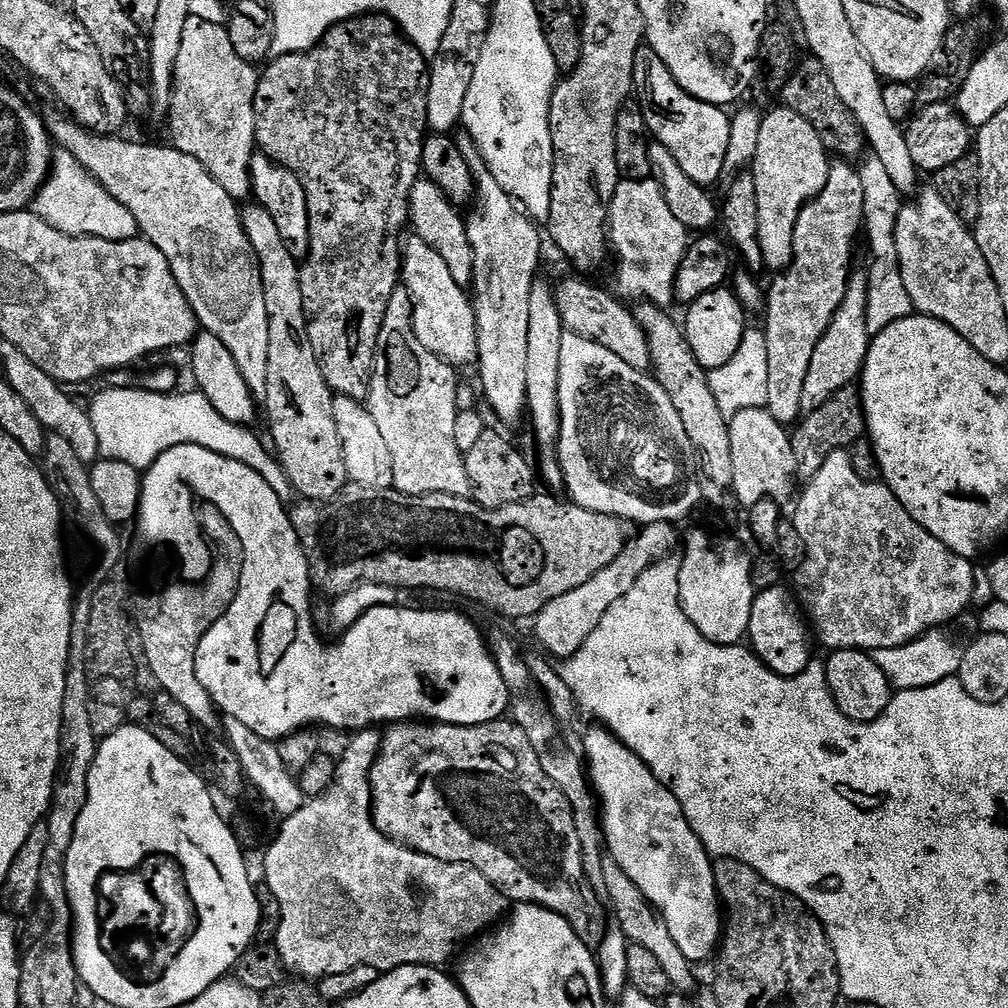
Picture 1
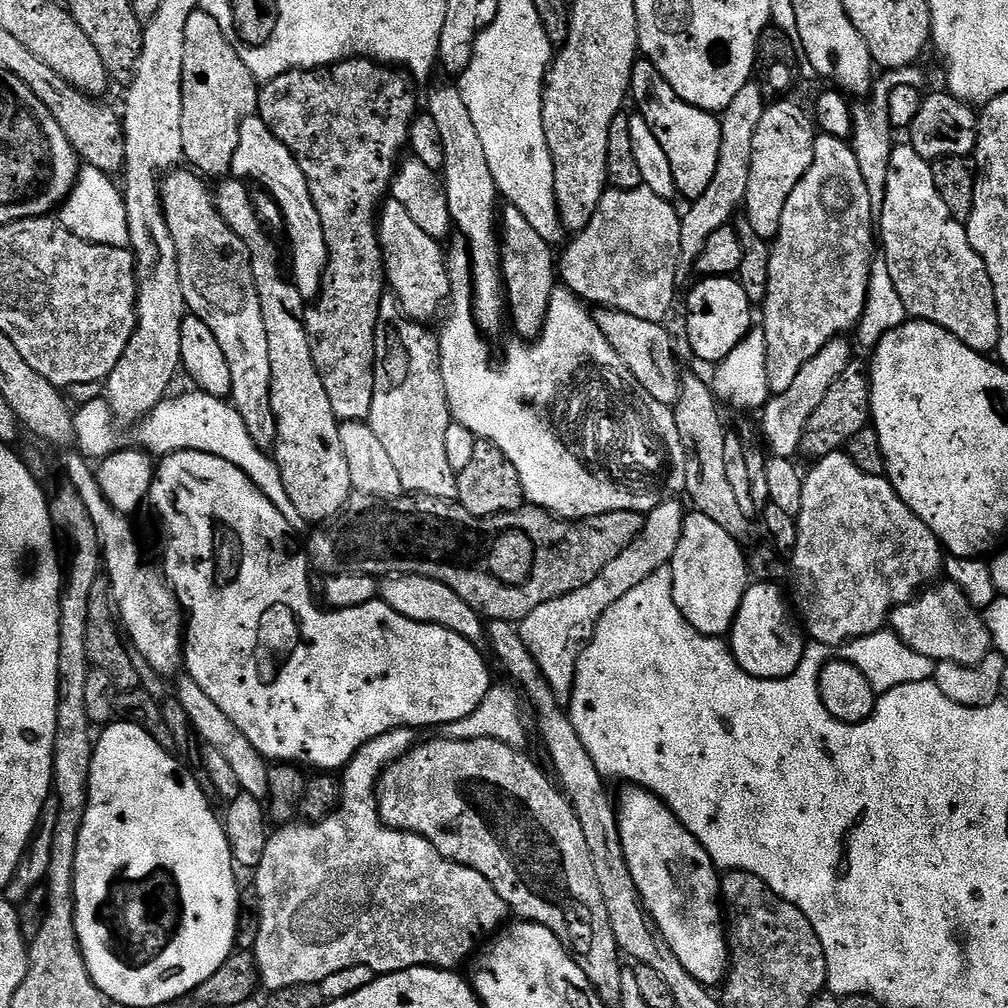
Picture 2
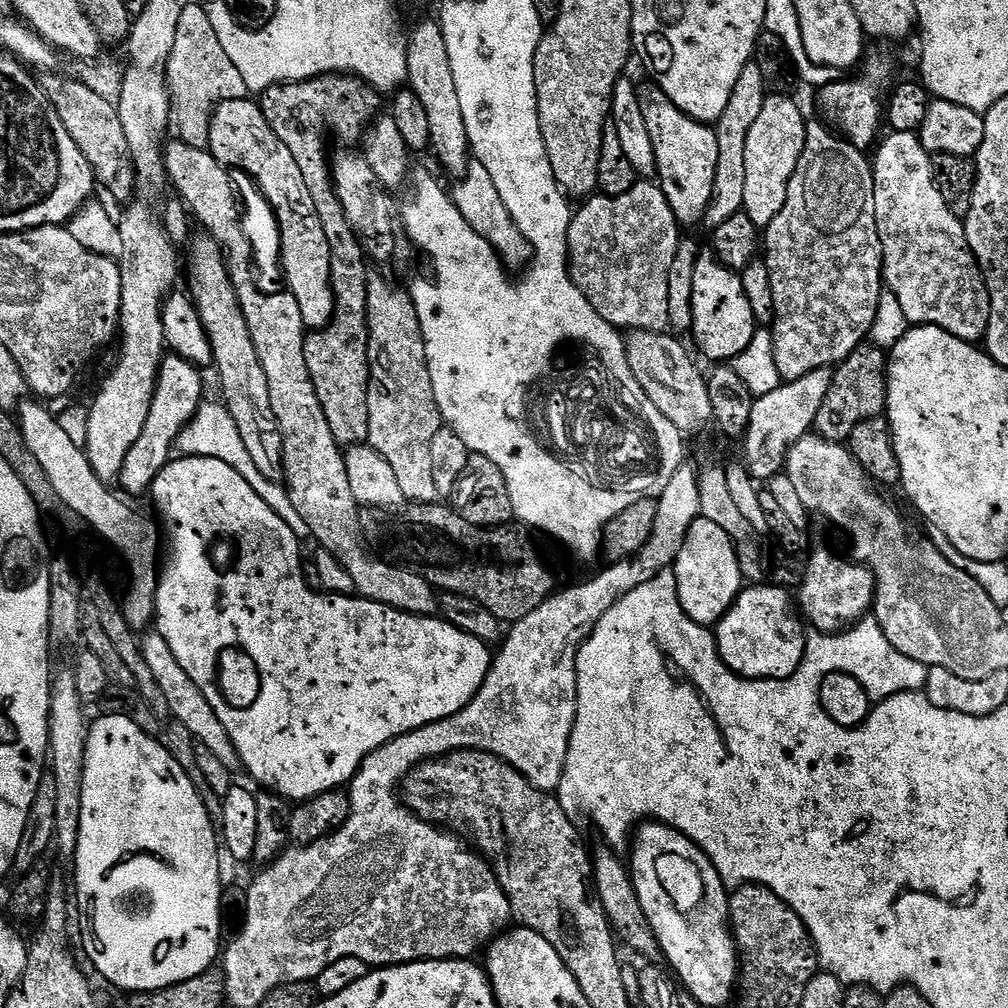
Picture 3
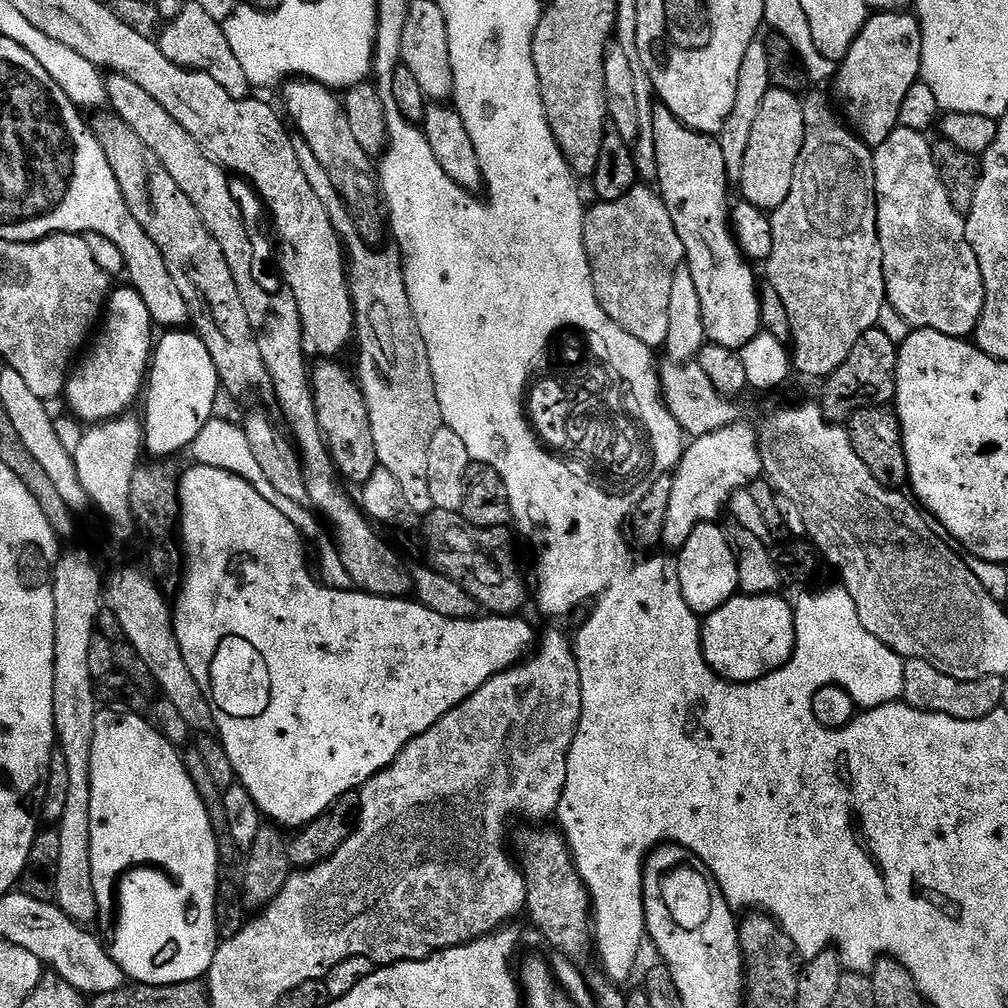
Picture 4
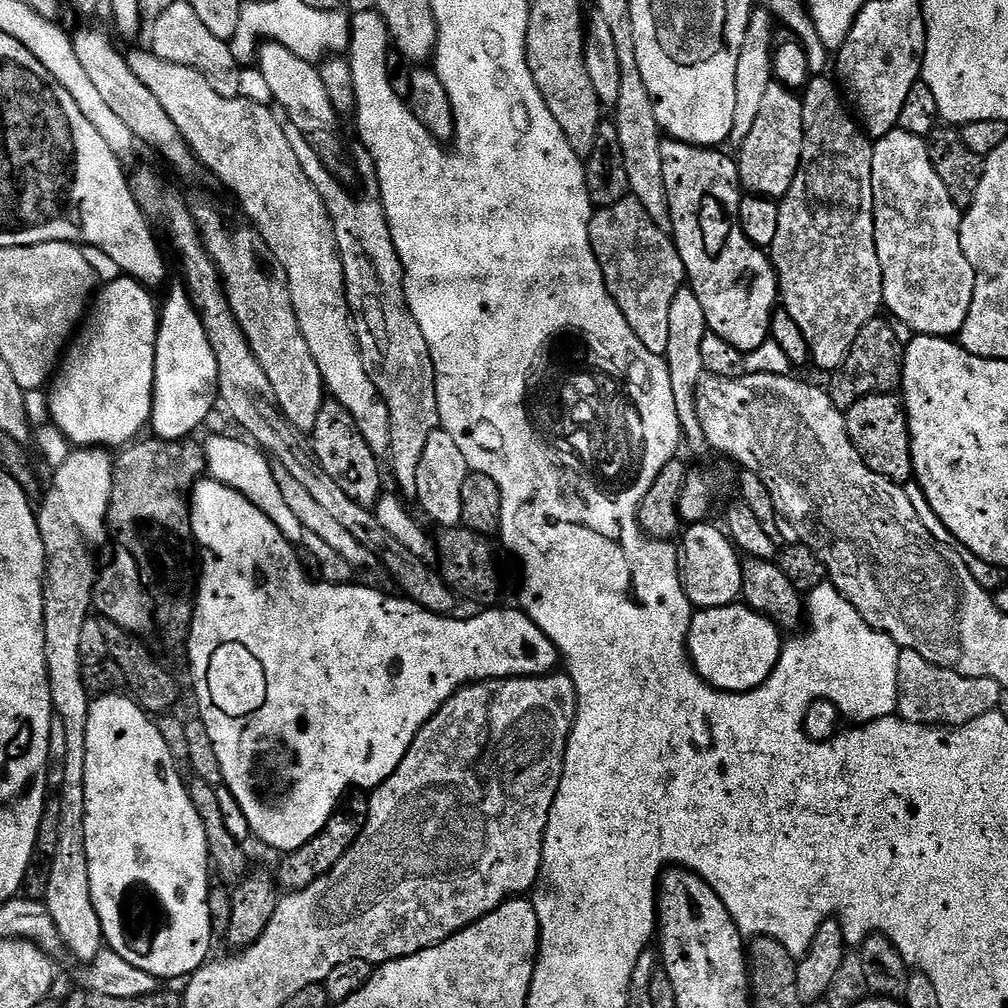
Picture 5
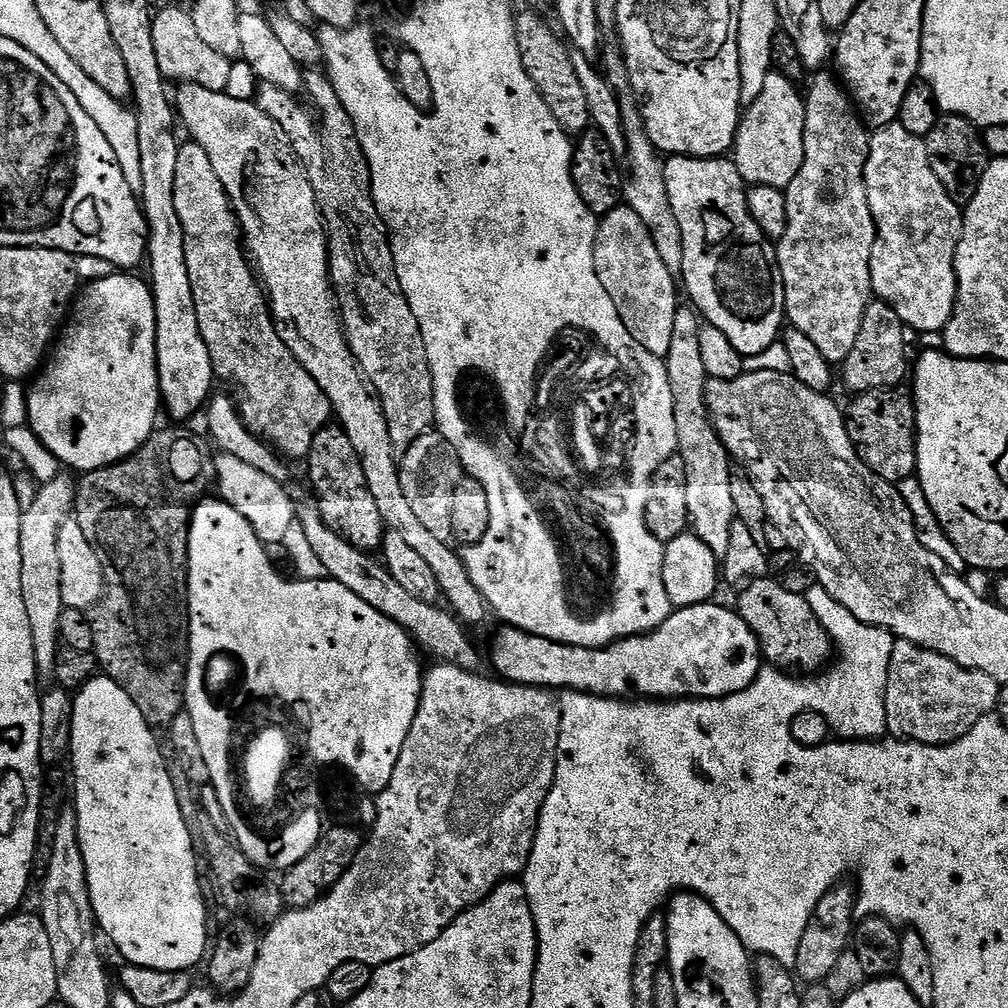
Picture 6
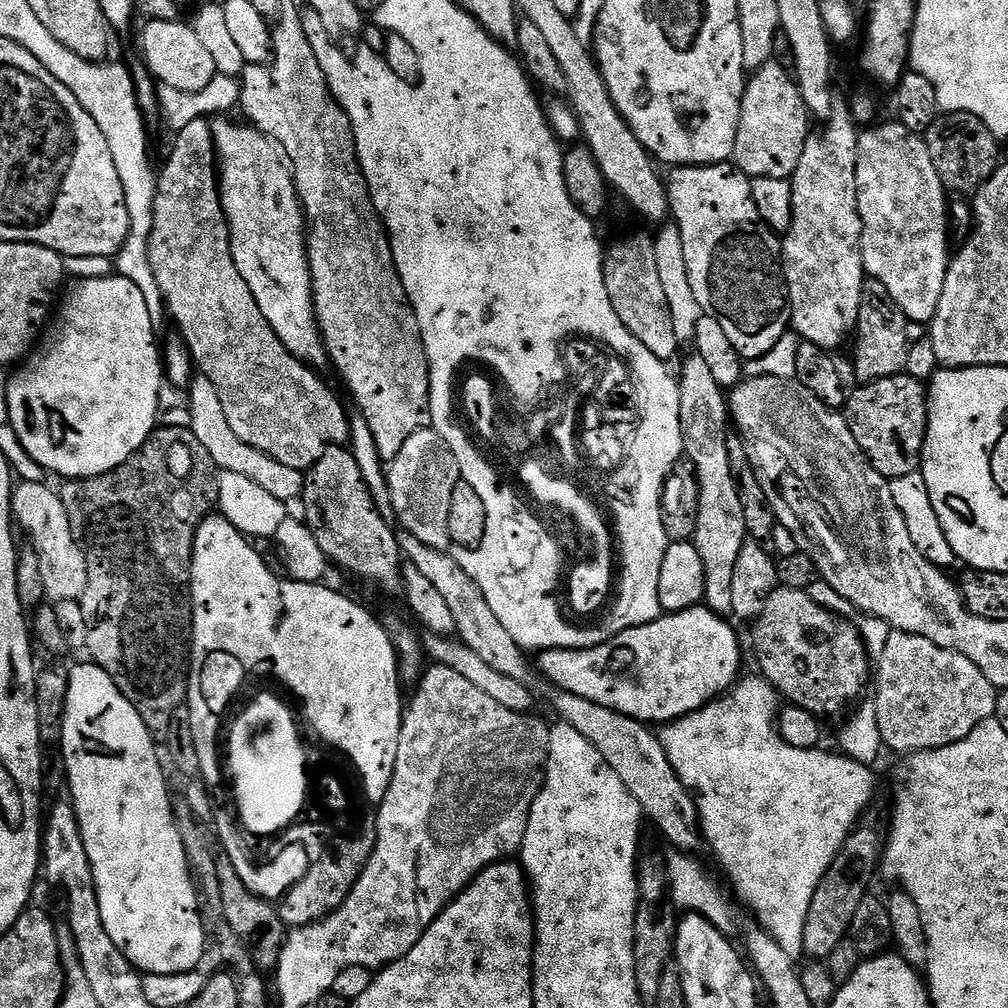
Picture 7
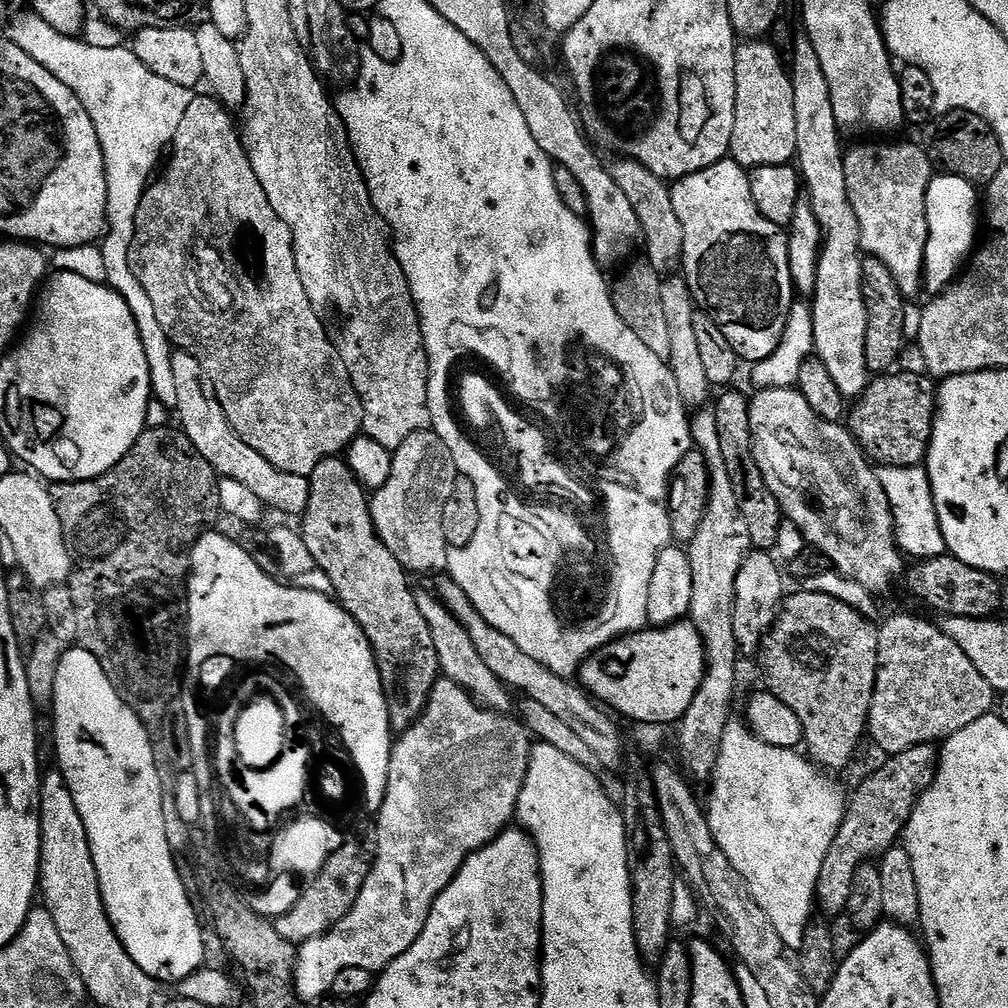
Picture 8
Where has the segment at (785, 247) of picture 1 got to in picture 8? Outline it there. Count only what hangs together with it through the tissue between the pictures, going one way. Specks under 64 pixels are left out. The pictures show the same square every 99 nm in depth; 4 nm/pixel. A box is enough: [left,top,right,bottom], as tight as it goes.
[728,38,798,170]

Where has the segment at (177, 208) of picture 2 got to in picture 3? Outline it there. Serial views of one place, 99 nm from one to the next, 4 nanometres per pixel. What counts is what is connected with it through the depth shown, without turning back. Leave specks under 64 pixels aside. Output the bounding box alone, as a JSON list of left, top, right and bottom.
[188,234,285,482]

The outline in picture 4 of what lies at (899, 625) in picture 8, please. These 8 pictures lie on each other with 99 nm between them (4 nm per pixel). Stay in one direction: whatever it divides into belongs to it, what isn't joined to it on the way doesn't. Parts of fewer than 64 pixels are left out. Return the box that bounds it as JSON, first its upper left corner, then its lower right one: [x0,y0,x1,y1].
[903,659,1006,720]

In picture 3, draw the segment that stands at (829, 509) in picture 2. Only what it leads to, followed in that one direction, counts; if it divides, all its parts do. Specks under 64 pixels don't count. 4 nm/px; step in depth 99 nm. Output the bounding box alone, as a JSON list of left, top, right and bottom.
[798,548,874,632]

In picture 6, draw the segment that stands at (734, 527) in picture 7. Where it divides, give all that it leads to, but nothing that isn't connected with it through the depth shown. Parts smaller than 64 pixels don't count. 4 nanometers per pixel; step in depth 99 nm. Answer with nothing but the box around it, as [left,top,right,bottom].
[664,306,738,558]

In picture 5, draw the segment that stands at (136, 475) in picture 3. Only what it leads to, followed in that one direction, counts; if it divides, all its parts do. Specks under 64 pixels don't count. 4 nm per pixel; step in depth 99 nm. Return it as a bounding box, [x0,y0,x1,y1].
[150,282,219,440]

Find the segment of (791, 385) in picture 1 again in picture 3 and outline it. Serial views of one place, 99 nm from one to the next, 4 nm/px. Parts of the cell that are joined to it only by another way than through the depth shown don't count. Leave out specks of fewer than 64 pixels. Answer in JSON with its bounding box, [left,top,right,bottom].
[762,123,886,382]

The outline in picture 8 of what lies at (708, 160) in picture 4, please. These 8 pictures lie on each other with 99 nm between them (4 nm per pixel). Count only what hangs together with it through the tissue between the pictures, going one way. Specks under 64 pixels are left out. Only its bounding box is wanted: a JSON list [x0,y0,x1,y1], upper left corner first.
[671,158,794,362]

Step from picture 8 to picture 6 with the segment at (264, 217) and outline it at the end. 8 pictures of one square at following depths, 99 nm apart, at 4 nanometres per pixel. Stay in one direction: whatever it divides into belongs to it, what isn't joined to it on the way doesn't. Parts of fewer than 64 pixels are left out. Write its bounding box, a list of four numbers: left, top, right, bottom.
[174,140,334,457]

